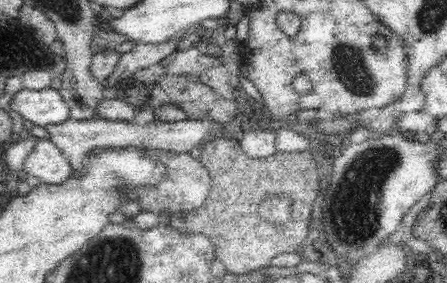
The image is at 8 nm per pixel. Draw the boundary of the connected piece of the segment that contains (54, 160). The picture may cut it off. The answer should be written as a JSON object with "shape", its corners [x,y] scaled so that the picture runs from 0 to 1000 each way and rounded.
{"shape":[[[107,488],[87,491],[56,562],[54,618],[85,625],[96,654],[132,657],[161,604],[134,530]]]}

